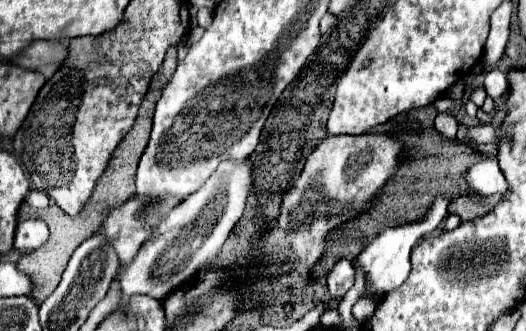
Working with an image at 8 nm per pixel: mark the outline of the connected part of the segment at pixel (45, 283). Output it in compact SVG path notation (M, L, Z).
M168 48L166 52L166 58L160 66L160 70L154 74L152 82L150 82L150 88L140 104L140 112L138 112L138 118L134 122L134 126L130 128L130 132L124 136L124 140L118 144L118 148L114 150L112 154L112 160L108 164L108 168L104 170L104 174L100 176L100 180L96 182L96 188L90 196L90 200L86 202L86 206L76 214L76 216L66 216L62 212L62 208L58 208L56 204L50 204L48 208L44 210L34 210L30 208L28 204L22 204L20 212L18 212L18 218L24 220L24 218L40 218L48 224L50 228L50 238L46 240L46 244L42 244L40 248L36 248L34 252L30 254L24 254L20 260L18 260L18 268L22 268L22 272L26 272L32 280L34 280L34 300L40 304L46 296L50 296L50 292L54 292L54 288L60 284L60 278L62 278L62 272L72 256L72 252L90 236L94 236L100 226L102 226L102 220L106 218L106 212L110 212L110 208L116 208L118 204L124 204L126 200L130 200L134 196L134 172L136 172L136 166L138 166L138 160L148 144L148 138L150 138L150 128L152 128L152 116L154 116L154 106L158 102L158 96L162 94L162 88L166 86L166 80L170 80L170 76L174 74L174 68L176 68L176 48Z

